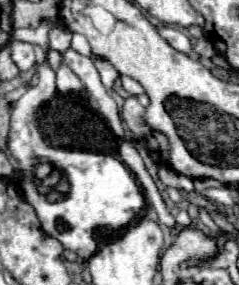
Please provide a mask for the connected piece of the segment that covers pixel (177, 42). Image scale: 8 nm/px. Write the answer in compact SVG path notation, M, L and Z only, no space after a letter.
M162 26L158 32L160 32L160 36L162 36L172 48L176 48L176 50L180 50L180 52L184 52L184 54L192 54L190 38L188 38L182 30L178 30L178 28L174 28L174 26Z

